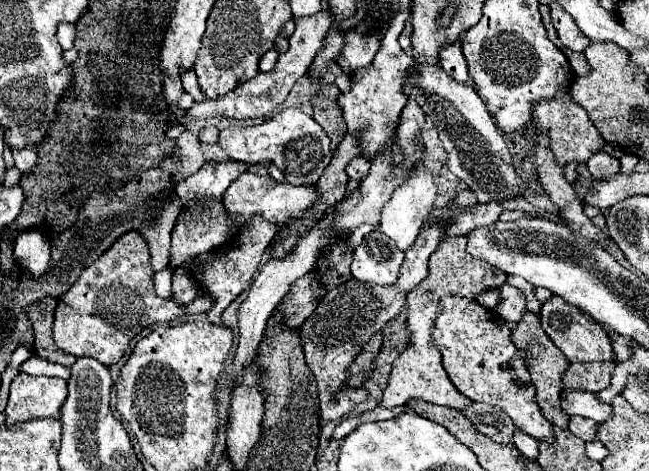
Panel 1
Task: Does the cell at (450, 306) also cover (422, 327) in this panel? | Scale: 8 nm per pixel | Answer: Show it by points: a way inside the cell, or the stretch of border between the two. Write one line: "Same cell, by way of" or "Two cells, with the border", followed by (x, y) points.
Two cells, with the border (439, 350), (437, 344), (434, 344), (433, 329), (434, 322), (441, 312), (441, 299), (453, 296), (464, 297), (471, 299), (471, 301), (477, 300)

